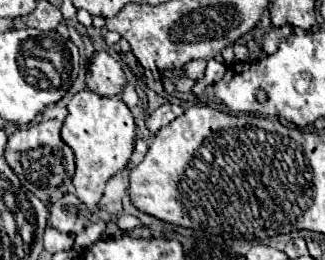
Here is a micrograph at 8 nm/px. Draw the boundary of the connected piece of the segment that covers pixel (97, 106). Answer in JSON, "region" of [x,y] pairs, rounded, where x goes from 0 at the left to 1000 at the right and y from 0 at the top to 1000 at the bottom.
{"region":[[[262,342],[225,365],[212,388],[212,442],[194,465],[188,535],[231,588],[231,673],[225,712],[237,727],[237,758],[268,788],[274,819],[305,804],[305,773],[317,758],[323,704],[391,642],[409,550],[415,550],[415,465],[397,412],[366,373],[305,373],[286,350]]]}

